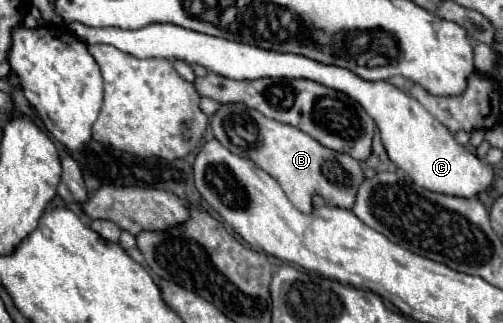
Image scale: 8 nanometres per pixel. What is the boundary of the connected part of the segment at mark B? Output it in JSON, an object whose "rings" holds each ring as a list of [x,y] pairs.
{"rings":[[[238,103],[220,105],[220,109],[210,119],[210,127],[214,137],[226,149],[230,149],[240,157],[252,159],[258,167],[262,167],[268,175],[272,175],[280,183],[290,203],[302,213],[310,213],[312,209],[310,197],[314,193],[322,195],[326,203],[334,207],[350,209],[356,191],[364,181],[360,163],[354,161],[350,155],[326,149],[310,135],[302,133],[300,129],[268,119],[256,109],[248,109],[246,105],[238,105]]]}

